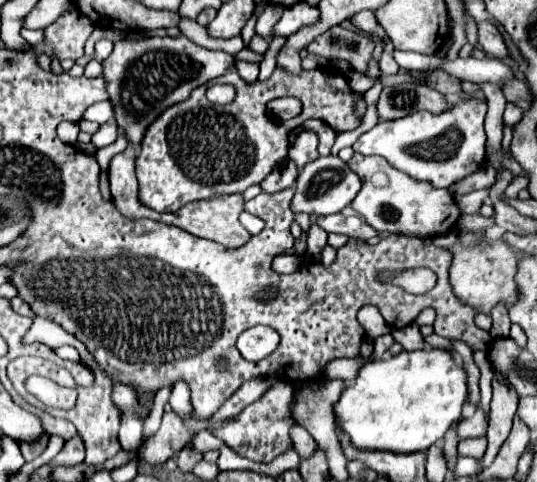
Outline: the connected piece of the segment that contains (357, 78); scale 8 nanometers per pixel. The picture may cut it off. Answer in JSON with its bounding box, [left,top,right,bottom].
[346,71,374,93]

